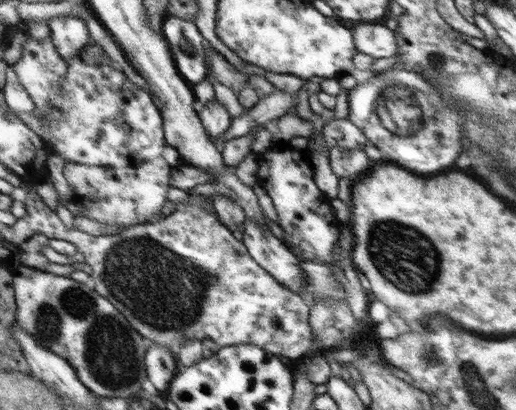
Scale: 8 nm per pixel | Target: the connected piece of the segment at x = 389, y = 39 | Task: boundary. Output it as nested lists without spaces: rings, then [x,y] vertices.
[[[364,22],[354,27],[354,45],[360,53],[366,53],[373,58],[387,58],[394,56],[398,49],[396,36],[390,31],[384,22]]]

